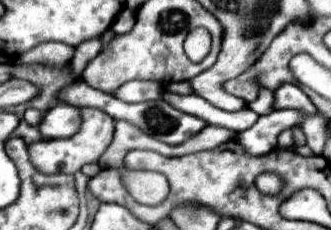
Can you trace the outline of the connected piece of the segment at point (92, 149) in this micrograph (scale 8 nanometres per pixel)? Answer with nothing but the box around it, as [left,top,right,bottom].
[29,107,115,175]

